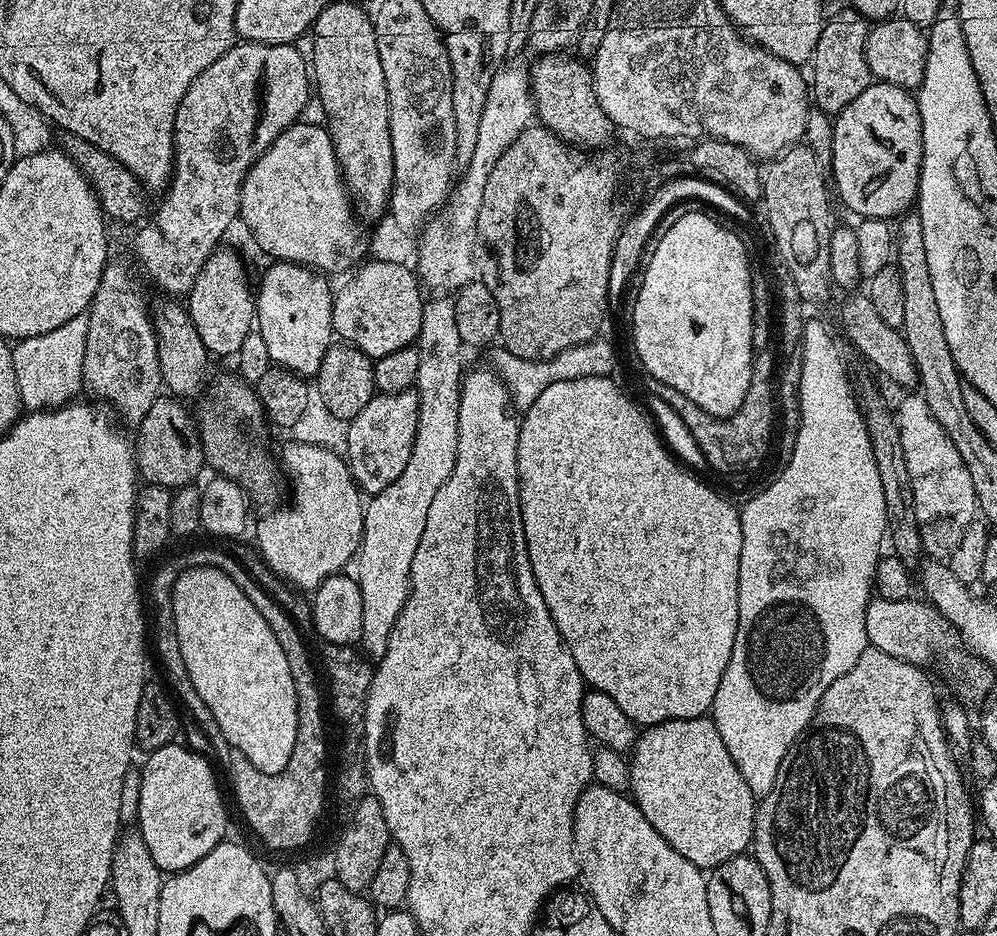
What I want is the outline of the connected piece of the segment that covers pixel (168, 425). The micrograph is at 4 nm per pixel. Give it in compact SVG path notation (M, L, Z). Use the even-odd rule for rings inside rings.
M161 394L156 397L156 401L146 410L142 422L135 429L134 451L136 453L136 468L139 475L147 483L157 484L169 490L182 488L187 484L193 483L196 476L205 469L204 449L200 445L199 431L189 412L180 404L181 401L171 394Z

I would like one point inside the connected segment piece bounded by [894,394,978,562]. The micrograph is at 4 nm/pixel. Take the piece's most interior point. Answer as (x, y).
(945, 502)

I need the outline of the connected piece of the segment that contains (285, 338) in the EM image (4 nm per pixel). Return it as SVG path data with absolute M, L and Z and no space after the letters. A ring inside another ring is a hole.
M289 260L269 263L264 272L260 288L255 291L256 319L255 327L266 341L266 350L270 350L273 365L297 372L305 378L315 377L322 366L322 358L326 358L326 350L334 342L332 331L332 298L333 285L328 285L323 275L315 268L308 268L304 264L292 264Z

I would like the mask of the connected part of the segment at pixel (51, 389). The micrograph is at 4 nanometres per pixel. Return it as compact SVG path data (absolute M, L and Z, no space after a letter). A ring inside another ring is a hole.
M87 313L70 318L63 326L58 326L55 330L50 330L47 334L35 335L17 341L13 347L14 372L20 400L25 409L29 411L51 410L56 407L63 407L73 401L77 396L76 392L83 387L82 361L86 352L86 339L89 333L89 318Z

